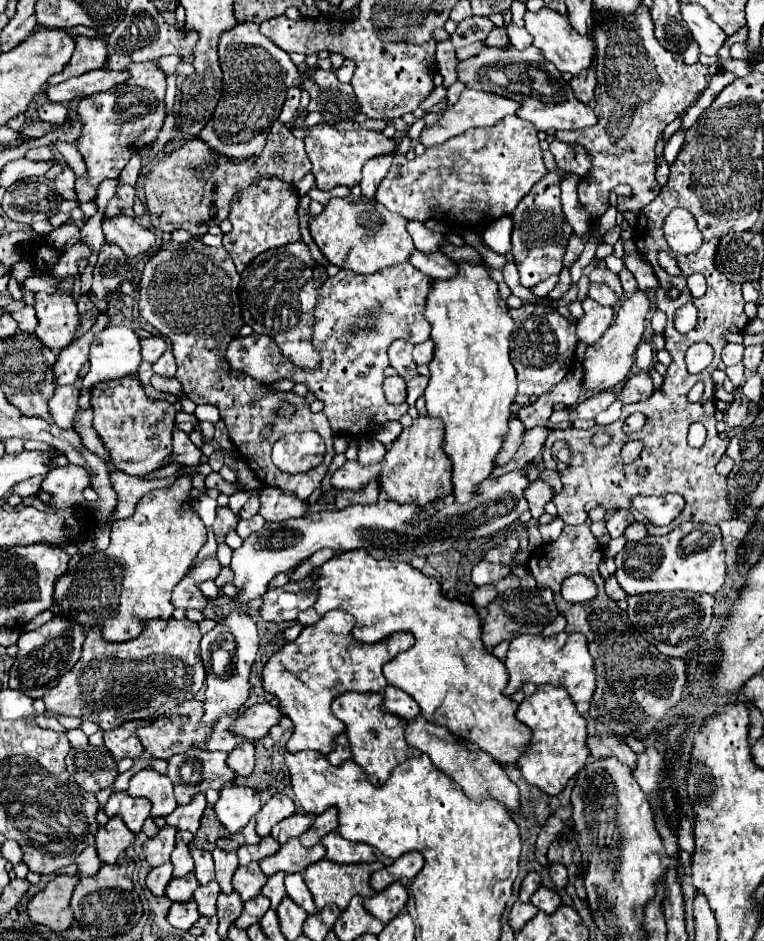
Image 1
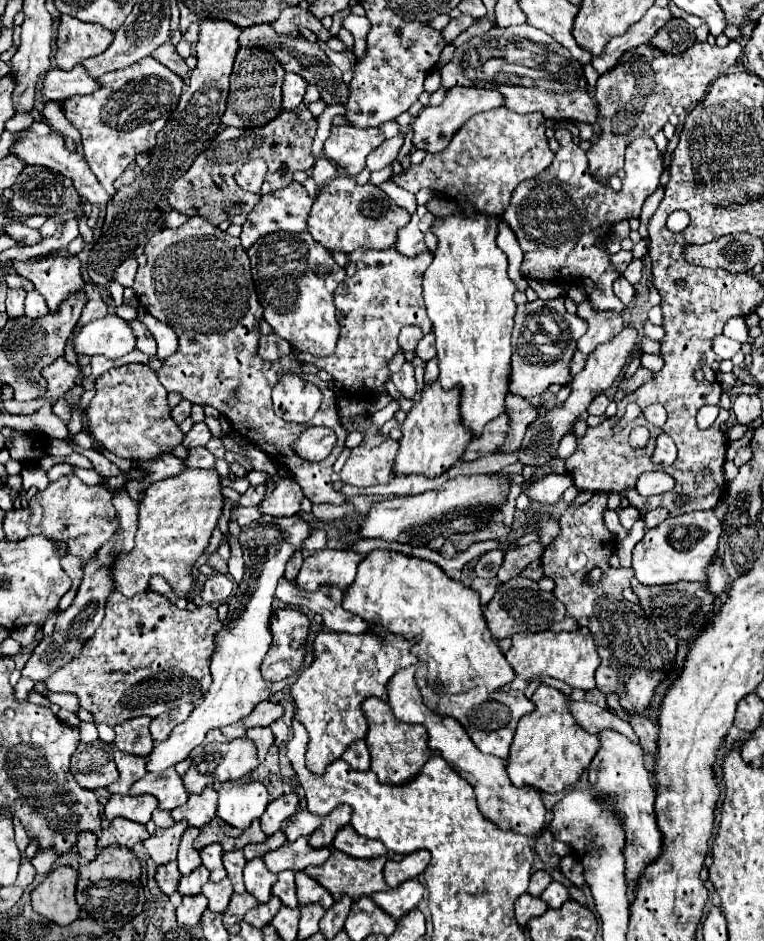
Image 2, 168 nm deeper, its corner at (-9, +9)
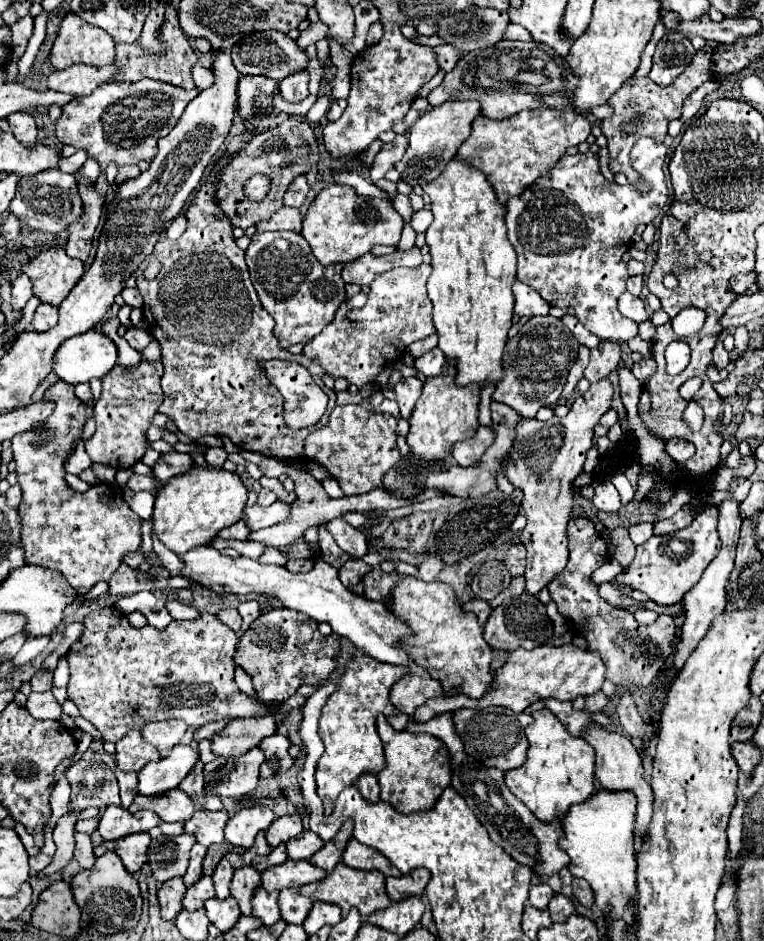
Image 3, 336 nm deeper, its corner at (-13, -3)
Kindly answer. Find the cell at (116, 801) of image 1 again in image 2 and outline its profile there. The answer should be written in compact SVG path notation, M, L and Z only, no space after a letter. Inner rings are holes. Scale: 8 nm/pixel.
M109 796L109 802L103 810L105 818L111 822L115 818L127 818L139 824L147 824L151 820L151 812L157 808L157 798L153 796Z

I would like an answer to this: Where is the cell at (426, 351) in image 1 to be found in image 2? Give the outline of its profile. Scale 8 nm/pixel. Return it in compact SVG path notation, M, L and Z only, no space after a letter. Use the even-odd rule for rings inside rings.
M429 332L423 336L423 340L419 342L419 346L415 348L415 354L423 360L423 362L429 362L431 358L437 356L437 350L435 350L435 336Z

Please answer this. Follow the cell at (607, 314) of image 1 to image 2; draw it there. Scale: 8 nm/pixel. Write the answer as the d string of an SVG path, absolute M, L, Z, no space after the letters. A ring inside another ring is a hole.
M583 300L577 306L577 314L589 324L587 332L577 340L577 350L583 354L591 354L599 344L613 340L625 326L623 318L615 312L597 312L591 308L589 300Z

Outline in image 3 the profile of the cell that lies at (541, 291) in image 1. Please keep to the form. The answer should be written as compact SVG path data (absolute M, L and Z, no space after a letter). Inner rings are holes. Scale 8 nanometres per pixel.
M451 160L445 170L425 186L425 192L431 198L431 212L435 216L431 226L427 228L427 244L433 256L433 272L429 276L427 290L433 302L433 324L437 328L439 348L445 358L455 362L457 386L467 386L469 382L477 382L481 388L485 388L487 384L497 384L501 376L505 376L503 352L509 338L509 328L513 324L511 284L517 270L517 256L507 240L507 210L497 202L497 196L485 174L457 160Z

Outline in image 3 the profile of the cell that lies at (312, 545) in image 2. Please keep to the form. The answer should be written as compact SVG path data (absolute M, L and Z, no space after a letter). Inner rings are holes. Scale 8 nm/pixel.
M267 548L263 552L263 556L259 558L259 562L261 564L279 564L279 566L285 566L287 564L287 556L285 556L285 552L281 552L277 548Z

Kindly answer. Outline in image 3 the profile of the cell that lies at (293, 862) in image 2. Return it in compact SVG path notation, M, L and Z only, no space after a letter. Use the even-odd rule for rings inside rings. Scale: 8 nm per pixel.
M287 860L285 864L267 868L261 874L261 886L265 890L281 890L281 888L299 888L309 882L323 880L325 872L313 866L309 860Z

